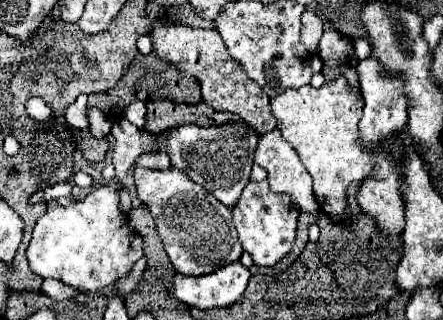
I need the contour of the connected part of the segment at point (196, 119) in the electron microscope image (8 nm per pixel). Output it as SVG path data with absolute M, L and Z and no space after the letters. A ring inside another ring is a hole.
M154 101L154 103L148 103L146 131L160 133L160 131L174 129L174 127L180 127L186 123L210 127L210 125L222 125L228 121L240 121L240 117L234 113L214 111L204 101L200 101L196 105L172 103L172 101Z

